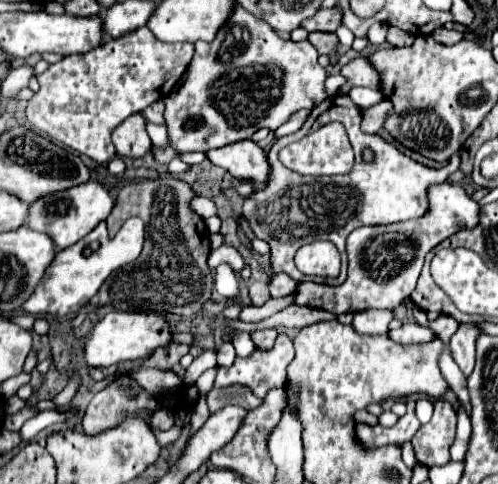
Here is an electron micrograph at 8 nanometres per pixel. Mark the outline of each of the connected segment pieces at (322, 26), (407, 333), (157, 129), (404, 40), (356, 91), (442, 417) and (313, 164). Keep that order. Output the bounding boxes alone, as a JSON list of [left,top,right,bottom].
[[302,6,342,32],[388,324,436,346],[148,124,170,148],[388,28,410,46],[348,88,383,108],[412,400,456,466],[284,122,354,176]]

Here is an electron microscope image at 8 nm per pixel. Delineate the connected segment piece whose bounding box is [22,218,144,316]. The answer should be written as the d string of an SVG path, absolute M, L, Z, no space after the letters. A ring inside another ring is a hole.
M140 218L126 220L114 238L108 236L106 222L102 226L96 226L86 238L82 238L82 242L76 242L74 246L60 250L56 254L50 270L46 270L42 282L36 286L34 294L22 308L30 314L58 314L58 316L76 314L84 304L90 302L92 296L100 292L102 284L114 270L134 262L140 256L142 244L144 244L144 222Z

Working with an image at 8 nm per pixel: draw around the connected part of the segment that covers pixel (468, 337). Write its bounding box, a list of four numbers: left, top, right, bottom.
[450,324,482,376]

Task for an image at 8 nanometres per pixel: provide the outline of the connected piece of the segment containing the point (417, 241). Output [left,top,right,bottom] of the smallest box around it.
[296,182,480,314]

